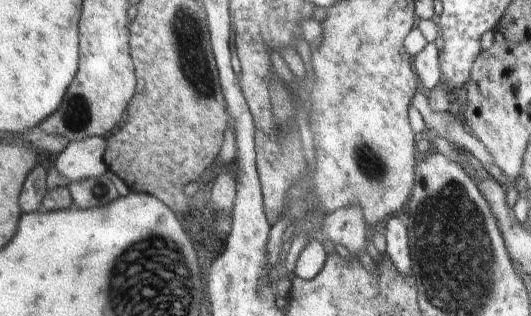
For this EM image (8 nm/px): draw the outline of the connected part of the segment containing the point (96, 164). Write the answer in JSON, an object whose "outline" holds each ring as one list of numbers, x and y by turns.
{"outline":[[94,136,82,141,73,141,69,148,63,154,60,154,56,166,73,183,101,176,110,170,110,165,106,161,106,154,109,149,109,136]]}

